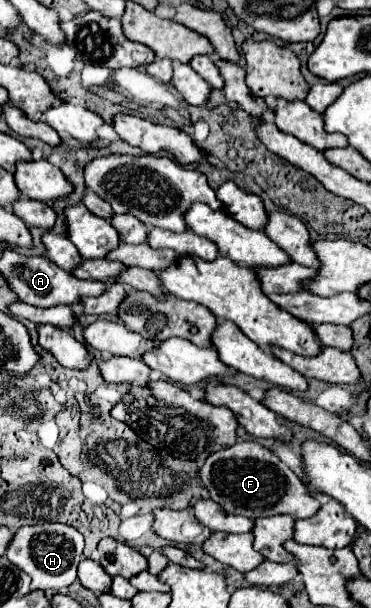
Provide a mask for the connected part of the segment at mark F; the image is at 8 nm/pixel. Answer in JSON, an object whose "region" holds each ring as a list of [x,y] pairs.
{"region":[[[256,441],[236,443],[228,449],[212,453],[198,475],[210,491],[212,501],[232,515],[256,519],[288,513],[294,519],[308,519],[320,509],[320,501],[308,493],[308,487],[294,475],[294,471]]]}

